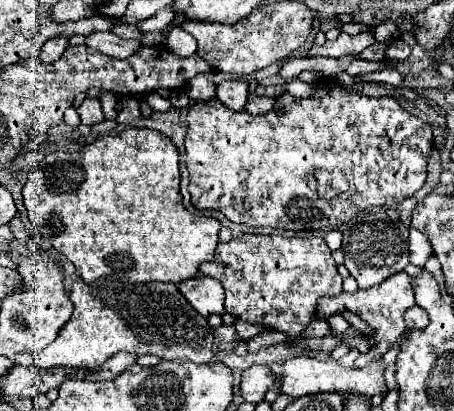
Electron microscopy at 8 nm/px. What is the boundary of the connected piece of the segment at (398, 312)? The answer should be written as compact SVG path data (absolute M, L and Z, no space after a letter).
M395 273L393 277L385 279L381 285L369 287L369 289L359 289L353 295L341 295L335 297L333 301L321 301L321 309L317 309L317 317L329 317L333 313L355 313L359 319L363 319L373 331L371 331L371 339L375 341L375 353L383 355L387 353L406 332L407 326L404 323L405 309L409 309L409 305L415 305L415 291L413 291L413 277L409 277L407 273Z

